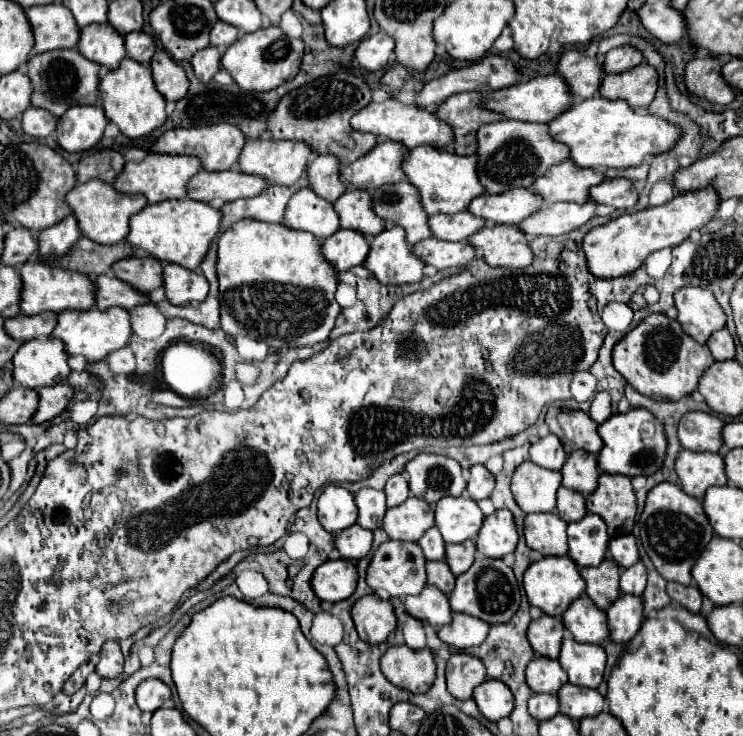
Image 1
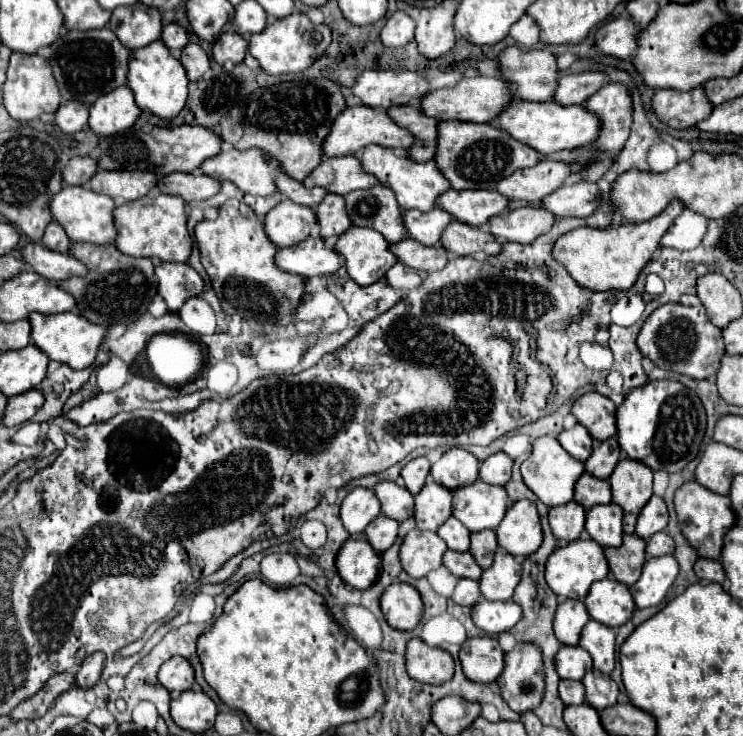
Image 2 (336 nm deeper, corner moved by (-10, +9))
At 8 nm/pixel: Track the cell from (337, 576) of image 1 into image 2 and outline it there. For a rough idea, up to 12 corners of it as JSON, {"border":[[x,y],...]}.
{"border":[[350,537],[336,569],[346,585],[366,589],[380,555],[364,537]]}

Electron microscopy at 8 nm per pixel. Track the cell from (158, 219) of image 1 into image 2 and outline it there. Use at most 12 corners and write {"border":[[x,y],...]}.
{"border":[[154,191],[114,211],[116,247],[188,263],[186,201]]}

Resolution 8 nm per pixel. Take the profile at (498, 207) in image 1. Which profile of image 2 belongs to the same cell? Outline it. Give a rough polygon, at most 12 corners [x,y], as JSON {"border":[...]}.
{"border":[[446,191],[436,205],[484,227],[508,211],[498,191]]}

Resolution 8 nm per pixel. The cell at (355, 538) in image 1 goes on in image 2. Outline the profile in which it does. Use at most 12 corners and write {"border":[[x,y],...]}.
{"border":[[378,515],[364,531],[384,553],[398,535],[398,521]]}

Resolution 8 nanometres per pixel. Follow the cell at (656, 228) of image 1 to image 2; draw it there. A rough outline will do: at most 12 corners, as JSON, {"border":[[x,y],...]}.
{"border":[[684,211],[646,223],[578,227],[554,245],[592,291],[630,289]]}

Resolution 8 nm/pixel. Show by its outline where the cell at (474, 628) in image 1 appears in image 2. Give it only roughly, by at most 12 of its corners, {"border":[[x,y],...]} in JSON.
{"border":[[478,601],[472,621],[488,635],[514,627],[522,609],[514,601]]}

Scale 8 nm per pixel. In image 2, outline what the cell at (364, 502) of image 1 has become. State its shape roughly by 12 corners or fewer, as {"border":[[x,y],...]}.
{"border":[[380,481],[374,493],[386,517],[404,521],[414,497],[394,481]]}

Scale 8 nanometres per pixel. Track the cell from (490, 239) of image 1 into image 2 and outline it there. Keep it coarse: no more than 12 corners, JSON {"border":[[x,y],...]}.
{"border":[[454,221],[440,243],[456,255],[502,253],[486,227]]}

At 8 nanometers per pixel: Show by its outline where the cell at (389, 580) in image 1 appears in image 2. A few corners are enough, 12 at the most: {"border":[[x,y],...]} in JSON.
{"border":[[412,529],[400,547],[402,569],[422,579],[442,565],[446,543]]}

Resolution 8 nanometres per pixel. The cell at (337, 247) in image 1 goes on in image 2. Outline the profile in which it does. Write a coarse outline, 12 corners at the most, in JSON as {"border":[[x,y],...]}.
{"border":[[316,235],[280,249],[276,265],[310,279],[338,271],[342,259]]}

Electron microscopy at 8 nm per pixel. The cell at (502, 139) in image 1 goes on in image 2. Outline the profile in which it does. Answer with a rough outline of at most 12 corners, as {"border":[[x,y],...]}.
{"border":[[440,121],[452,189],[494,189],[540,155],[490,123]]}

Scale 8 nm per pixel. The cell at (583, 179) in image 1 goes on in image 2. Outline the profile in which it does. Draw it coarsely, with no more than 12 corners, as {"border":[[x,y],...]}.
{"border":[[540,161],[498,183],[508,199],[542,201],[564,185],[572,167]]}

